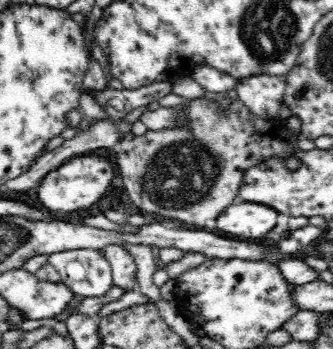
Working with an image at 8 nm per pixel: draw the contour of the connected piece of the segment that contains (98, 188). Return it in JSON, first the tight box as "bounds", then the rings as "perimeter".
{"bounds":[37,155,117,212],"perimeter":[[[93,155],[72,157],[42,177],[37,183],[37,197],[44,207],[54,212],[84,209],[102,199],[112,179],[117,175],[116,166],[108,162],[108,159]]]}

